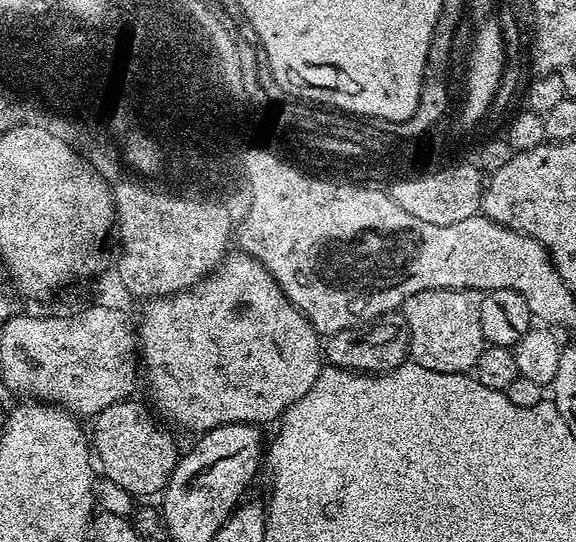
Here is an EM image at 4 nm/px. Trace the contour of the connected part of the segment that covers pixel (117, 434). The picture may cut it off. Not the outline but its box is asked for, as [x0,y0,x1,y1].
[91,401,179,500]

